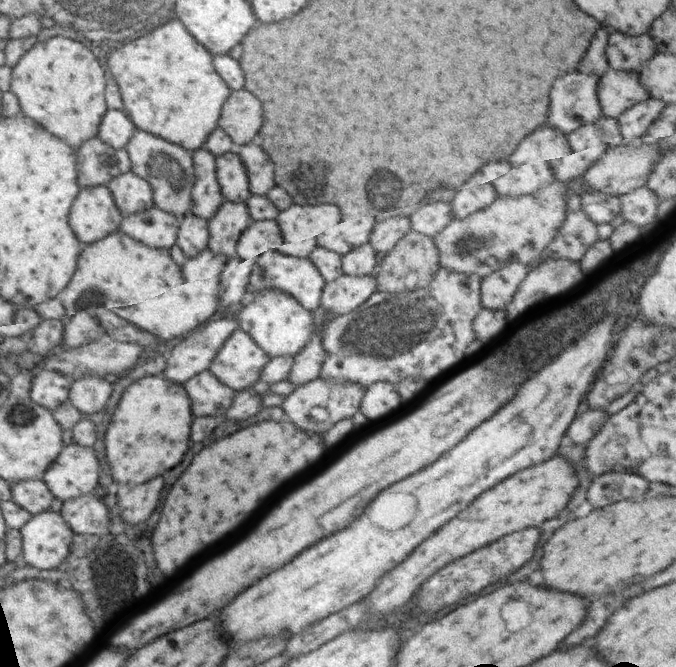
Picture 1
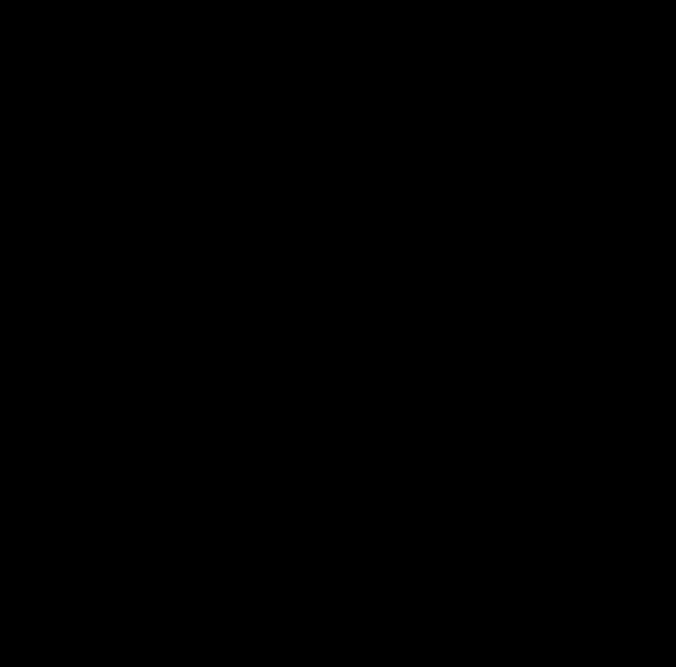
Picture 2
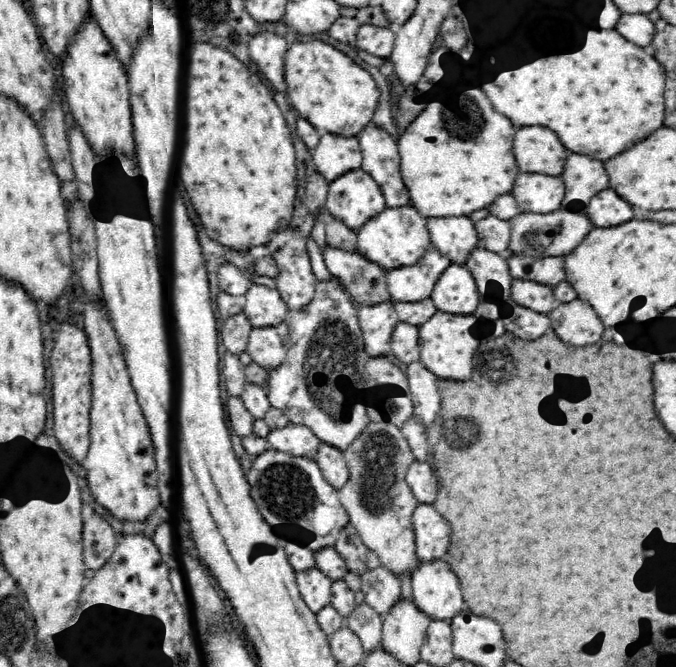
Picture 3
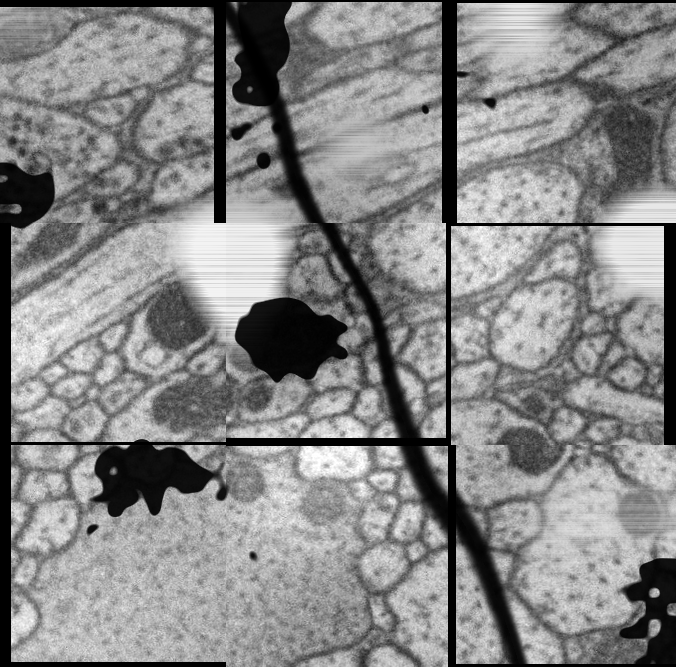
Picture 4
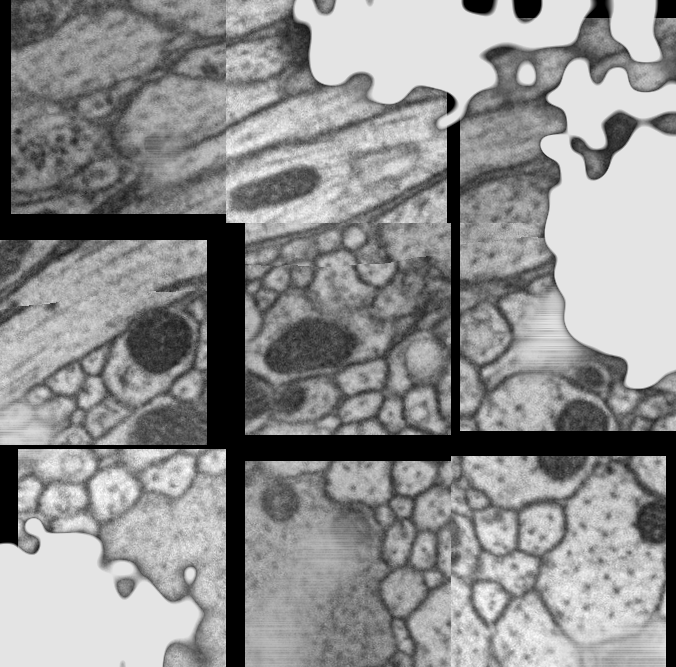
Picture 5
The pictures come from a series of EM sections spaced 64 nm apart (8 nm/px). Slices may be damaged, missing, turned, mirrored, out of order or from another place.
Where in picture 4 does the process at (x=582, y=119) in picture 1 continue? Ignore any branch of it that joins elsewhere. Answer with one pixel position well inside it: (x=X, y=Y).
(x=54, y=525)

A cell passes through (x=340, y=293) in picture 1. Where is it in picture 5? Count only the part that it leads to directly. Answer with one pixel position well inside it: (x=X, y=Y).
(x=369, y=376)

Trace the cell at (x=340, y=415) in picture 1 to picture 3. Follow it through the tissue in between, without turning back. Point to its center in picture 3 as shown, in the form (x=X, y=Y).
(x=297, y=281)

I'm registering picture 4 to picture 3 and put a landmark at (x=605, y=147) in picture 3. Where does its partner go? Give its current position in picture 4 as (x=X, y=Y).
(x=530, y=584)

